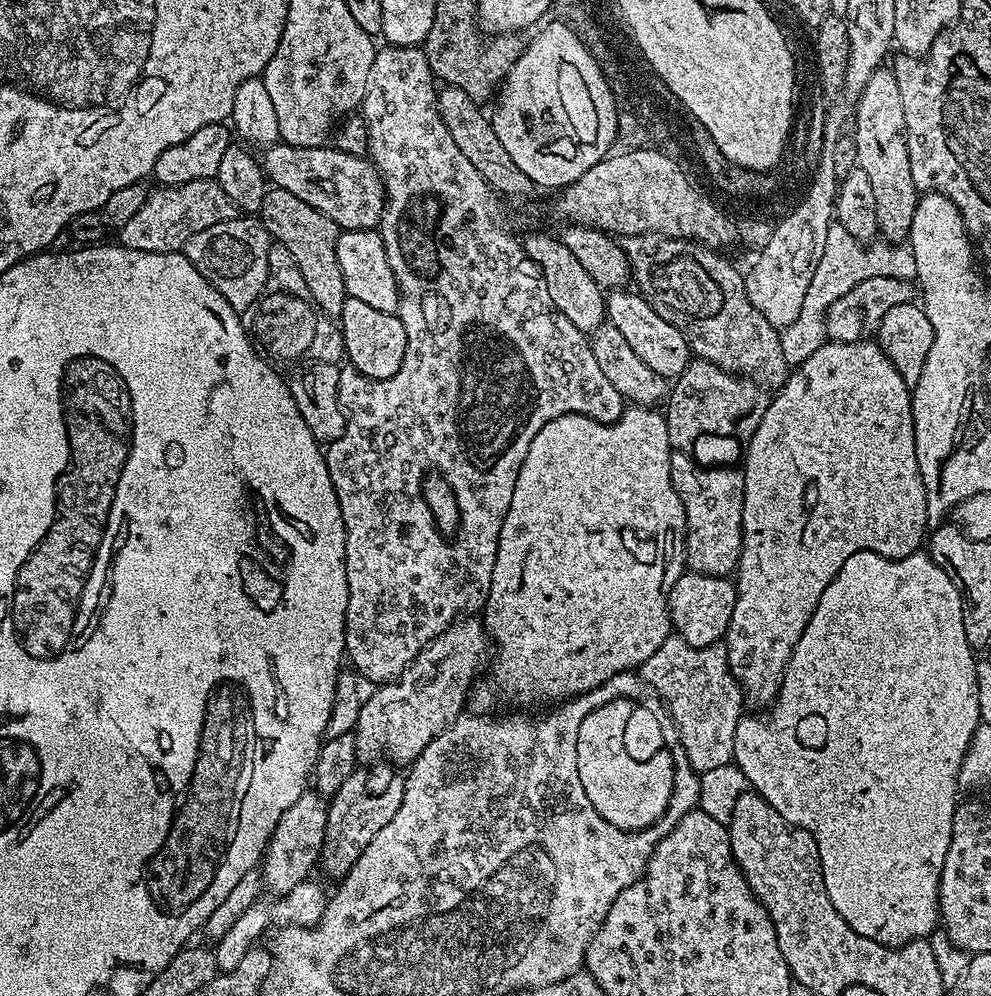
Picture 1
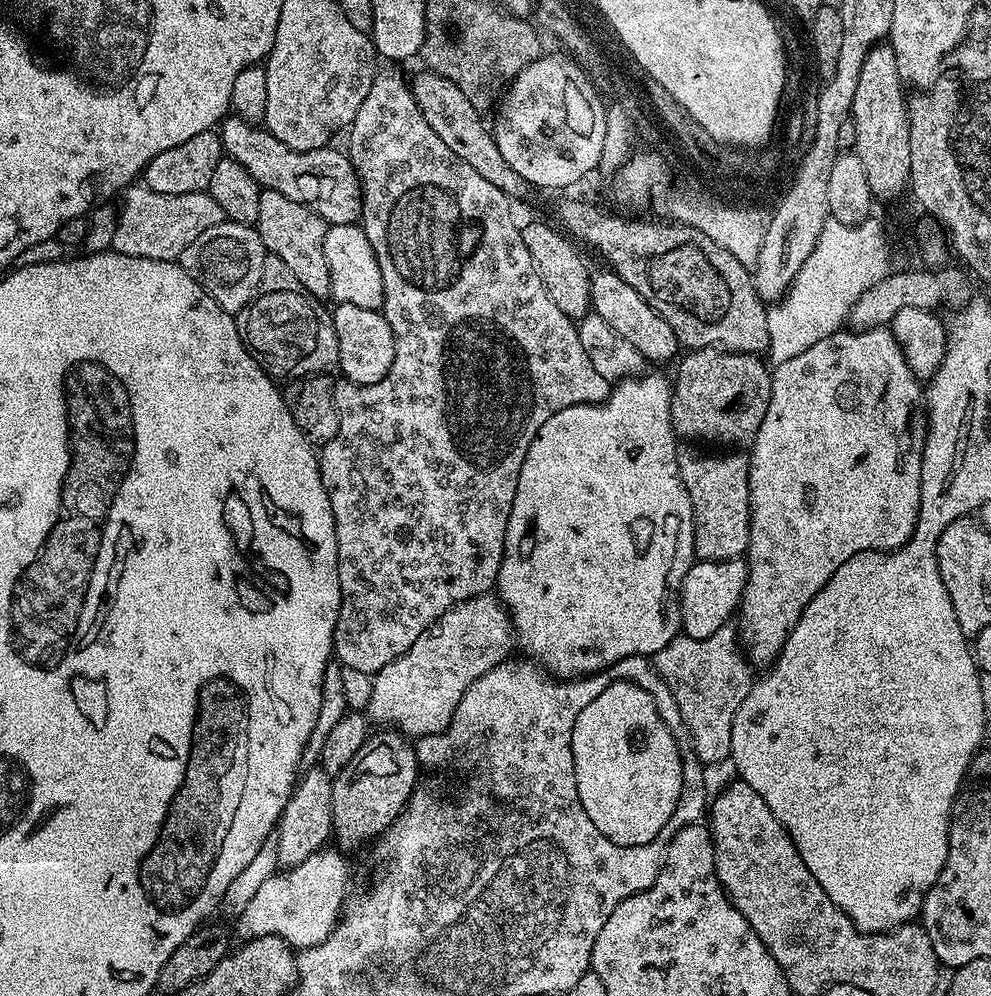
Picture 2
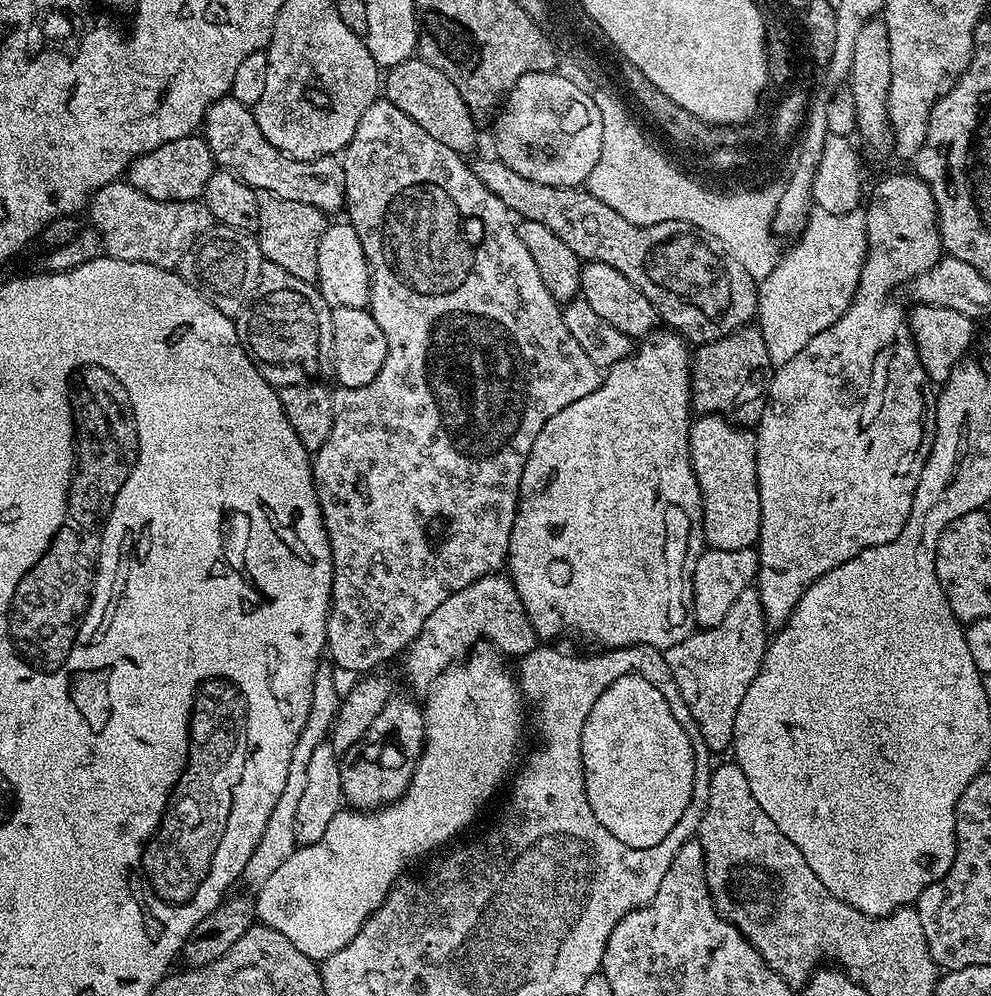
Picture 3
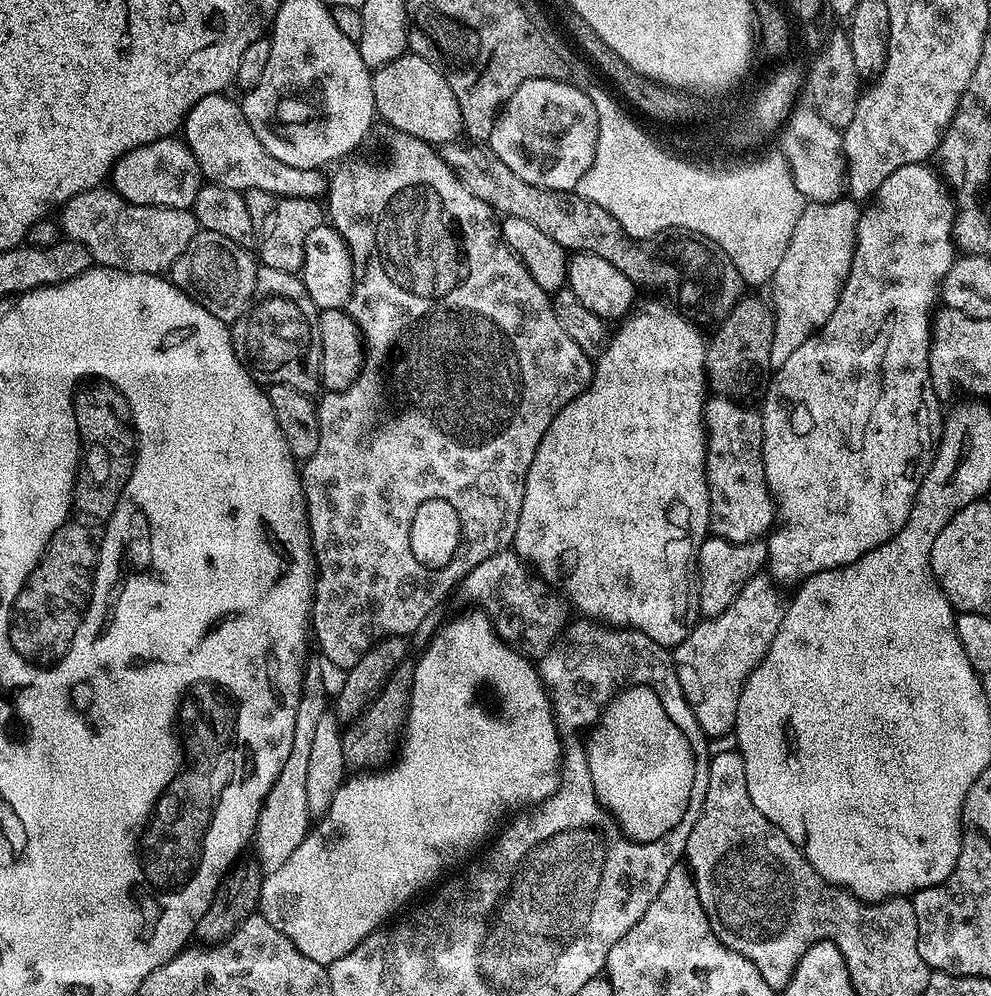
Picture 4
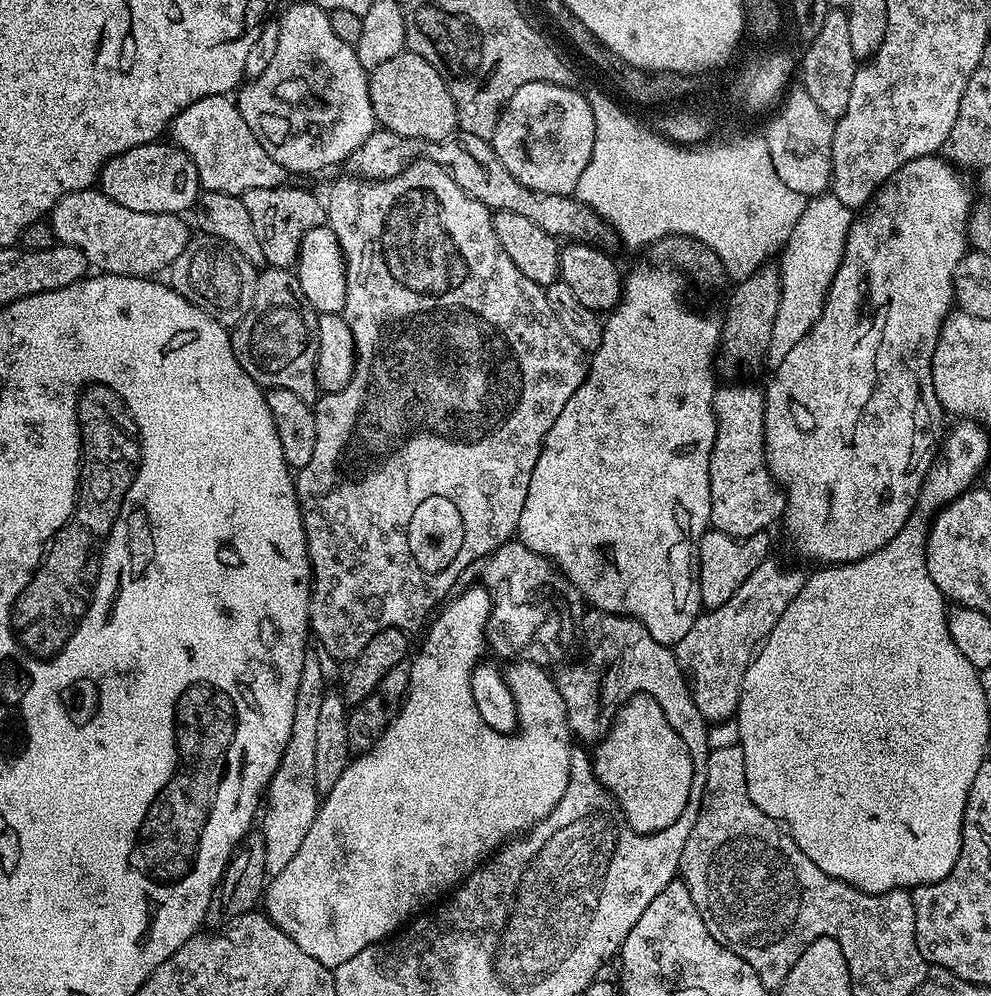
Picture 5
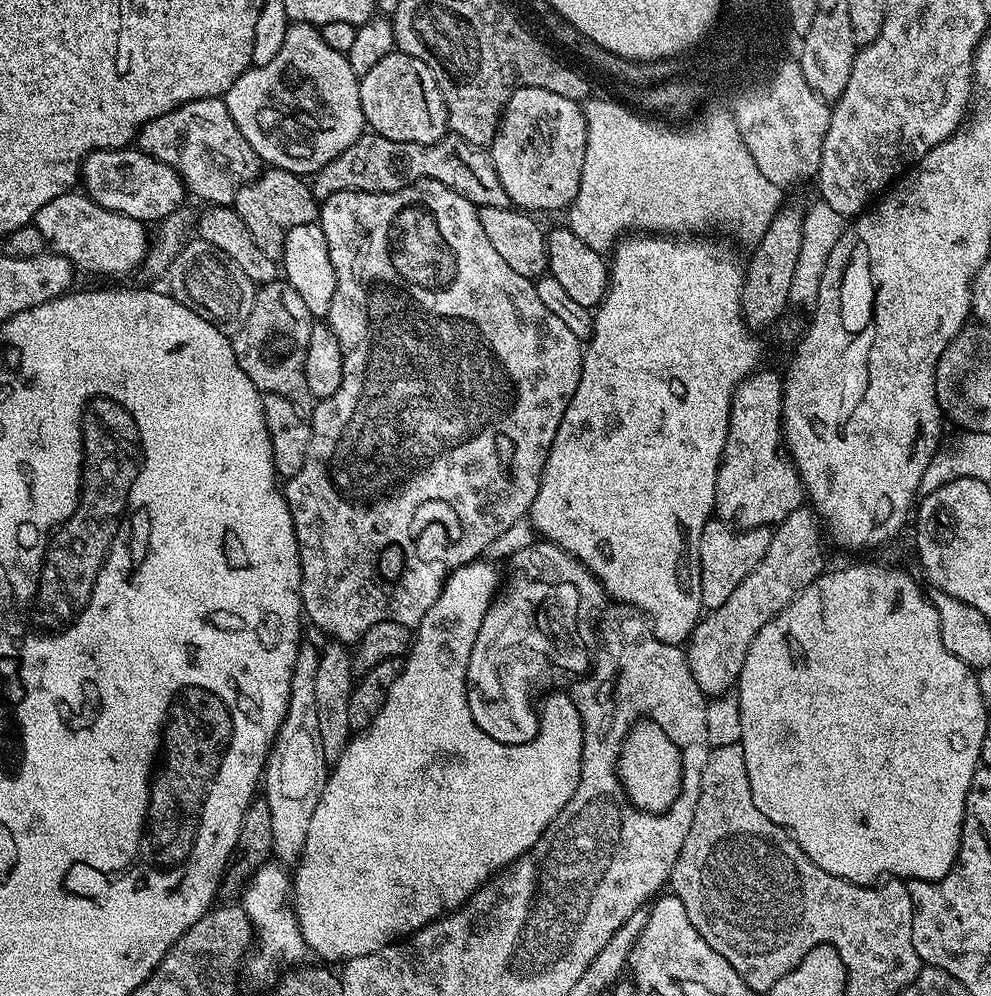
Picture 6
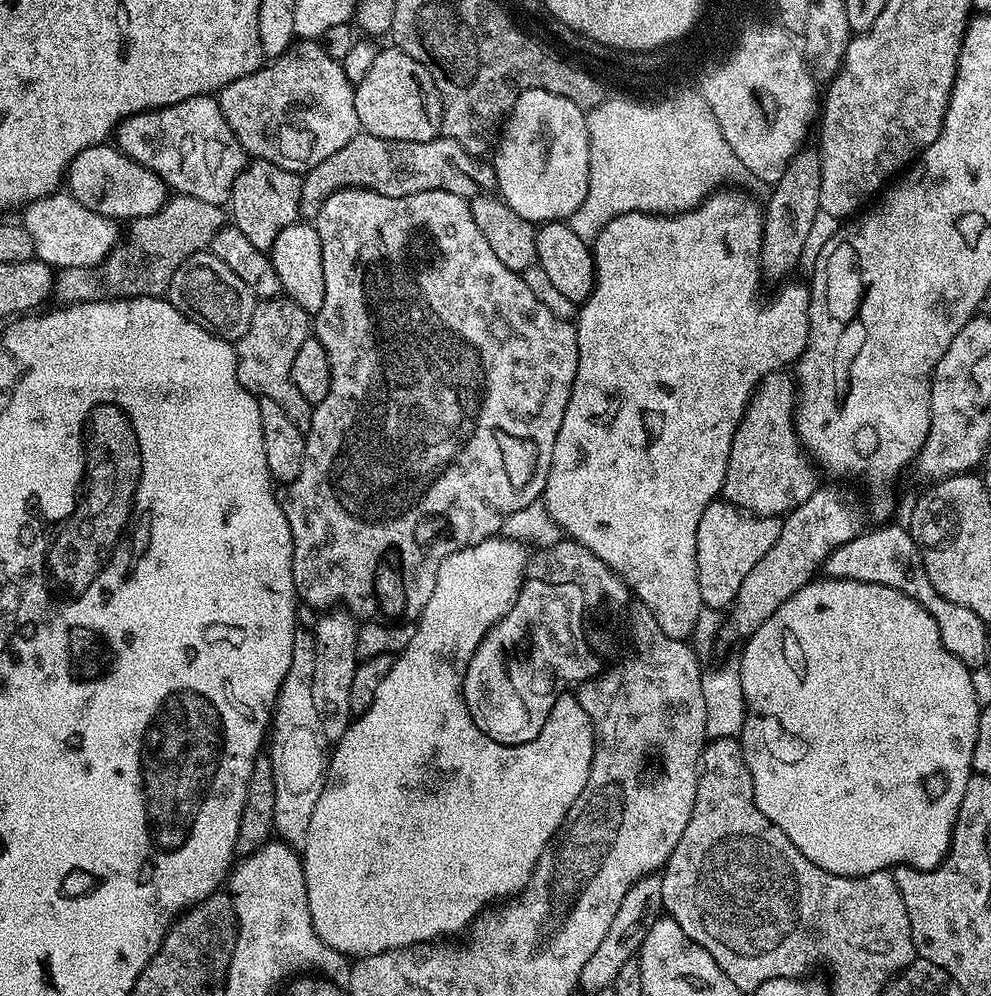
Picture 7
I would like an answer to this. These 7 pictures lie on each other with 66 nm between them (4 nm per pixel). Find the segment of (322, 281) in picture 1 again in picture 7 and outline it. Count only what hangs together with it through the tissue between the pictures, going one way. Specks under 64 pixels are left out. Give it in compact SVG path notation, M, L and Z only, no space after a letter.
M253 159L240 173L232 187L230 197L230 216L234 227L246 234L248 241L258 250L268 252L274 246L278 234L286 226L301 219L300 199L302 198L302 176L299 172L282 170L269 160Z

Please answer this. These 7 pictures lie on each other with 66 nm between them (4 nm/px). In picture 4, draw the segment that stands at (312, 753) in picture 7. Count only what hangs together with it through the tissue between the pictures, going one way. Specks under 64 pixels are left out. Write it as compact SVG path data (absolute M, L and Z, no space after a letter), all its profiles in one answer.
M309 655L298 702L298 718L294 718L294 746L290 746L290 758L286 758L258 814L254 837L257 860L255 863L264 874L278 870L278 866L282 866L282 862L286 862L286 858L290 858L290 854L294 854L294 850L302 846L310 831L310 817L306 806L306 773L310 762L310 741L314 738L318 722L322 722L330 708L330 692L328 696L328 688L324 685L324 668L326 669L325 661L319 655Z

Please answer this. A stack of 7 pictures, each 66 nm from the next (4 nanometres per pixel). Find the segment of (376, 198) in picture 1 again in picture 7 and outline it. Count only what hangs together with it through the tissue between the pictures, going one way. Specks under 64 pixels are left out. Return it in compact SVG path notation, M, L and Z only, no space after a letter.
M212 94L195 96L165 108L154 108L150 112L127 116L114 133L114 144L125 156L130 156L142 166L154 170L154 174L158 174L158 178L162 178L173 193L202 198L202 202L221 206L229 203L234 182L240 171L246 167L244 147L238 142L234 130L230 130L220 109L219 99Z

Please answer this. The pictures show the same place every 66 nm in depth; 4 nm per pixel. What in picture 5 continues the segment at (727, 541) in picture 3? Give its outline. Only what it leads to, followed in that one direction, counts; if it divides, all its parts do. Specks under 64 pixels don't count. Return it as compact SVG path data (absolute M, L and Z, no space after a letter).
M748 384L733 388L717 387L712 409L716 415L716 437L710 454L710 524L715 531L741 540L765 531L772 519L783 517L786 497L770 474L764 449L764 399L765 393Z

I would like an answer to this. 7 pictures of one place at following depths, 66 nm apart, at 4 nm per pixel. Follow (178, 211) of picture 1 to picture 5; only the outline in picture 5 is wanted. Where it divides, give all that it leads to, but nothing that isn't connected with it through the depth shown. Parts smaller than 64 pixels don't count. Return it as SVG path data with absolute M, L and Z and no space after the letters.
M95 187L81 192L66 194L52 207L50 213L52 232L61 244L74 246L86 254L89 265L93 269L109 276L142 276L155 277L156 272L167 269L182 254L190 239L188 224L177 214L142 214L134 210L126 210L126 206L118 206L104 192Z

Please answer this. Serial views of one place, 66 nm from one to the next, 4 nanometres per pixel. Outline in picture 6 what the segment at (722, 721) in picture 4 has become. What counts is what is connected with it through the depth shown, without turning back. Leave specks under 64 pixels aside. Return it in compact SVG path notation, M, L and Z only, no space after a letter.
M802 506L791 512L775 529L763 562L742 578L742 586L738 586L722 606L701 615L686 641L686 655L690 674L694 674L694 682L698 682L705 697L723 697L737 687L742 662L746 662L746 650L750 650L750 642L754 642L758 630L826 571L826 536L820 533L820 526L821 517L811 507Z

